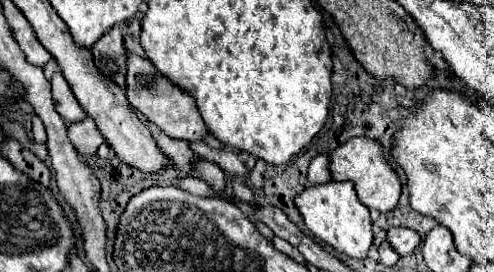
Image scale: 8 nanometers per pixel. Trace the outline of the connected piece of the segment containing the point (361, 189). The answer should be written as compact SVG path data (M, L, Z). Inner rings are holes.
M355 138L355 140L347 140L345 144L337 146L331 156L329 156L329 172L331 172L331 180L335 182L353 182L359 200L367 206L367 208L375 208L381 214L391 212L397 206L399 194L401 194L401 184L397 174L391 170L391 166L383 160L383 150L379 148L379 144L375 144L375 140L363 140L363 138Z

